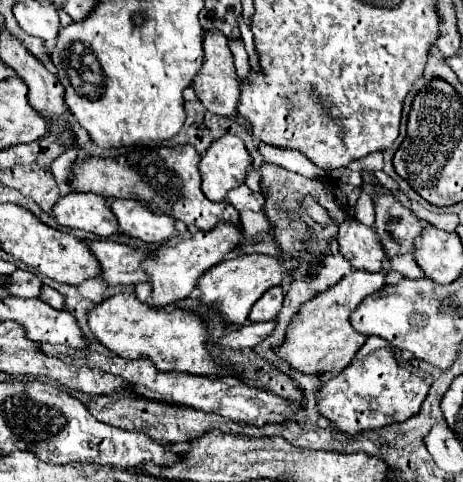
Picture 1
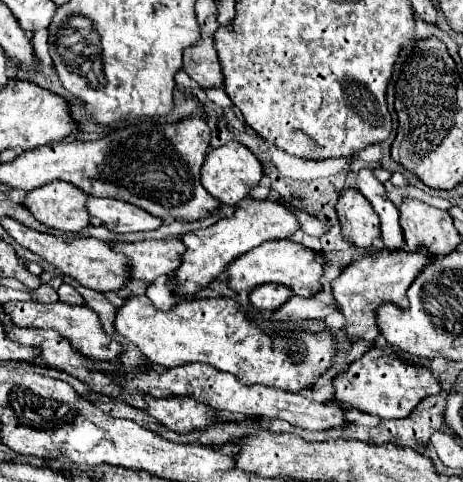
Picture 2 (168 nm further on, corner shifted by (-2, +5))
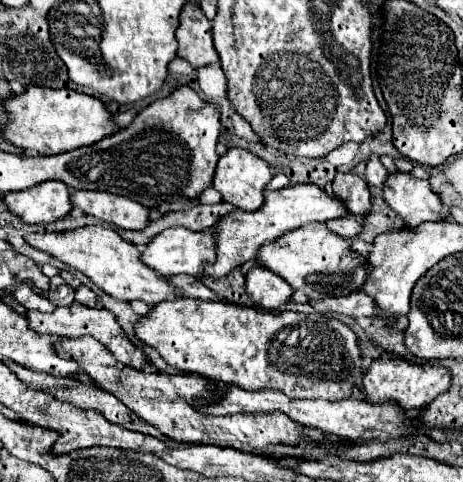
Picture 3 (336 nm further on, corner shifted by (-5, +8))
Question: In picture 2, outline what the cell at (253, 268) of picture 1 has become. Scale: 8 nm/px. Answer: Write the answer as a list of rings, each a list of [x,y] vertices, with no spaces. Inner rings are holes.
[[[283,239],[283,241],[267,241],[267,243],[251,249],[247,255],[241,255],[239,259],[231,261],[227,265],[225,273],[227,273],[225,283],[235,293],[239,293],[241,289],[251,293],[251,289],[255,289],[263,283],[281,283],[281,285],[287,285],[299,297],[311,297],[321,287],[323,267],[321,267],[321,263],[315,261],[315,253],[311,249]]]

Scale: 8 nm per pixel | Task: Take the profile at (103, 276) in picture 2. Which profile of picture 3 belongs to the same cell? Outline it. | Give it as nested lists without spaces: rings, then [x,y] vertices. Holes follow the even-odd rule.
[[[84,226],[66,232],[52,232],[52,234],[26,234],[30,246],[48,252],[50,256],[58,258],[60,262],[80,270],[86,274],[98,288],[110,294],[116,300],[132,302],[142,300],[148,306],[160,304],[162,300],[176,300],[182,294],[168,282],[168,278],[158,276],[152,268],[148,268],[140,260],[140,250],[122,240],[122,236],[114,230],[104,230],[102,226]]]

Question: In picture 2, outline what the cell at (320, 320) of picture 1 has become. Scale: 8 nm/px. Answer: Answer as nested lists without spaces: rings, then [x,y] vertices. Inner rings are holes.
[[[375,251],[369,253],[357,261],[353,261],[349,267],[341,271],[341,275],[333,281],[333,295],[337,301],[337,309],[345,315],[345,331],[349,335],[349,341],[365,341],[373,343],[379,335],[379,327],[375,321],[375,311],[381,301],[391,301],[395,305],[407,307],[407,289],[413,283],[413,279],[419,275],[419,271],[429,263],[427,251]]]

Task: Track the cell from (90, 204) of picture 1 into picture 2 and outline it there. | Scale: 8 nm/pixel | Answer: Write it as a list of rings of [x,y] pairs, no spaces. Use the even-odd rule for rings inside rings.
[[[53,181],[27,193],[25,207],[45,225],[63,231],[83,231],[91,227],[91,215],[87,213],[85,191],[79,191],[73,183]]]

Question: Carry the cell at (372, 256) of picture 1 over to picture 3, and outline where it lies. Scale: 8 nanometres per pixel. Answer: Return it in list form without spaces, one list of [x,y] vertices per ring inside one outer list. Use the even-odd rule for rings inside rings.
[[[336,174],[332,190],[348,206],[350,214],[368,214],[370,210],[370,190],[366,182],[356,174]]]

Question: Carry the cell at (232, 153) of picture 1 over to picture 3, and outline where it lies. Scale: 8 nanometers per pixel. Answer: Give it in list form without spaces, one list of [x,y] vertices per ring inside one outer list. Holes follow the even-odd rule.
[[[230,148],[224,156],[220,156],[212,184],[220,192],[224,202],[230,202],[246,212],[254,212],[264,204],[264,188],[270,180],[272,180],[270,168],[262,158],[254,156],[244,148]]]

